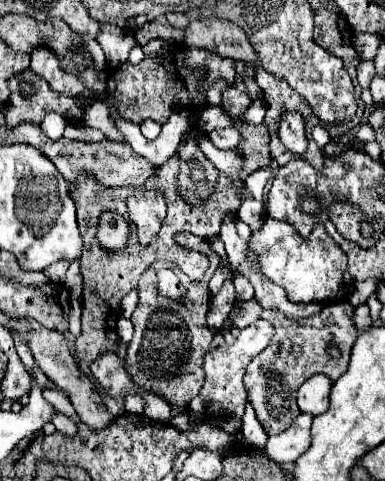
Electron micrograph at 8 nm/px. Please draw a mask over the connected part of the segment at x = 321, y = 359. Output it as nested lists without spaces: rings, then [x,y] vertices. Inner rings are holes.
[[[348,300],[336,302],[336,304],[328,304],[328,306],[324,306],[322,312],[316,316],[324,326],[304,326],[304,324],[290,326],[290,346],[274,346],[274,344],[272,344],[272,346],[268,346],[262,354],[258,354],[256,360],[252,360],[252,362],[248,364],[250,370],[246,370],[246,374],[244,374],[244,386],[246,386],[246,390],[248,390],[248,400],[252,402],[252,406],[254,406],[254,410],[256,410],[256,418],[258,418],[258,422],[262,424],[262,428],[264,428],[266,434],[280,434],[280,432],[284,432],[284,430],[296,420],[296,416],[300,414],[298,404],[296,404],[296,392],[298,392],[298,388],[300,388],[310,376],[322,372],[322,374],[328,374],[330,378],[333,378],[333,382],[335,382],[346,372],[346,368],[348,368],[350,362],[352,344],[354,344],[354,340],[356,340],[358,334],[360,334],[358,328],[354,326],[354,322],[352,322],[352,314],[354,314],[354,308],[352,308],[352,304],[350,304]],[[332,342],[336,342],[336,348],[340,350],[342,356],[332,358],[332,356],[328,354],[328,346],[330,346]]]

